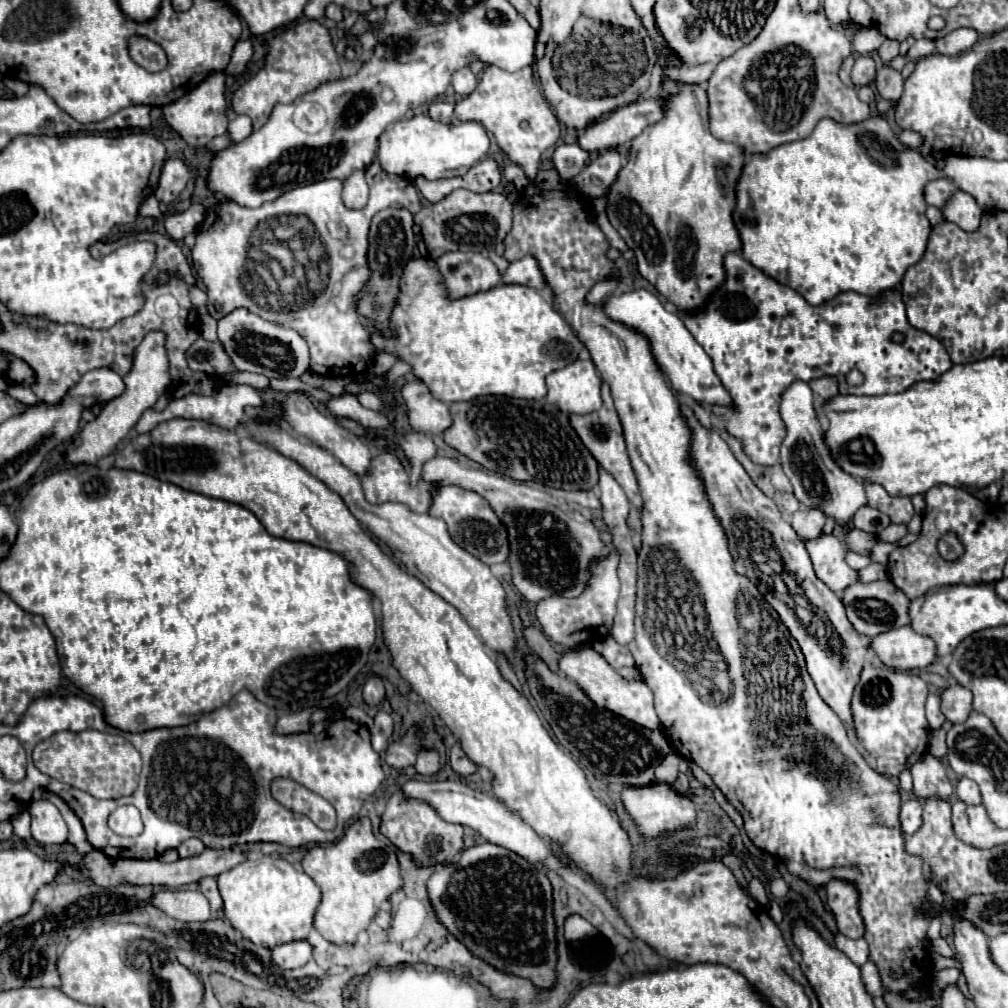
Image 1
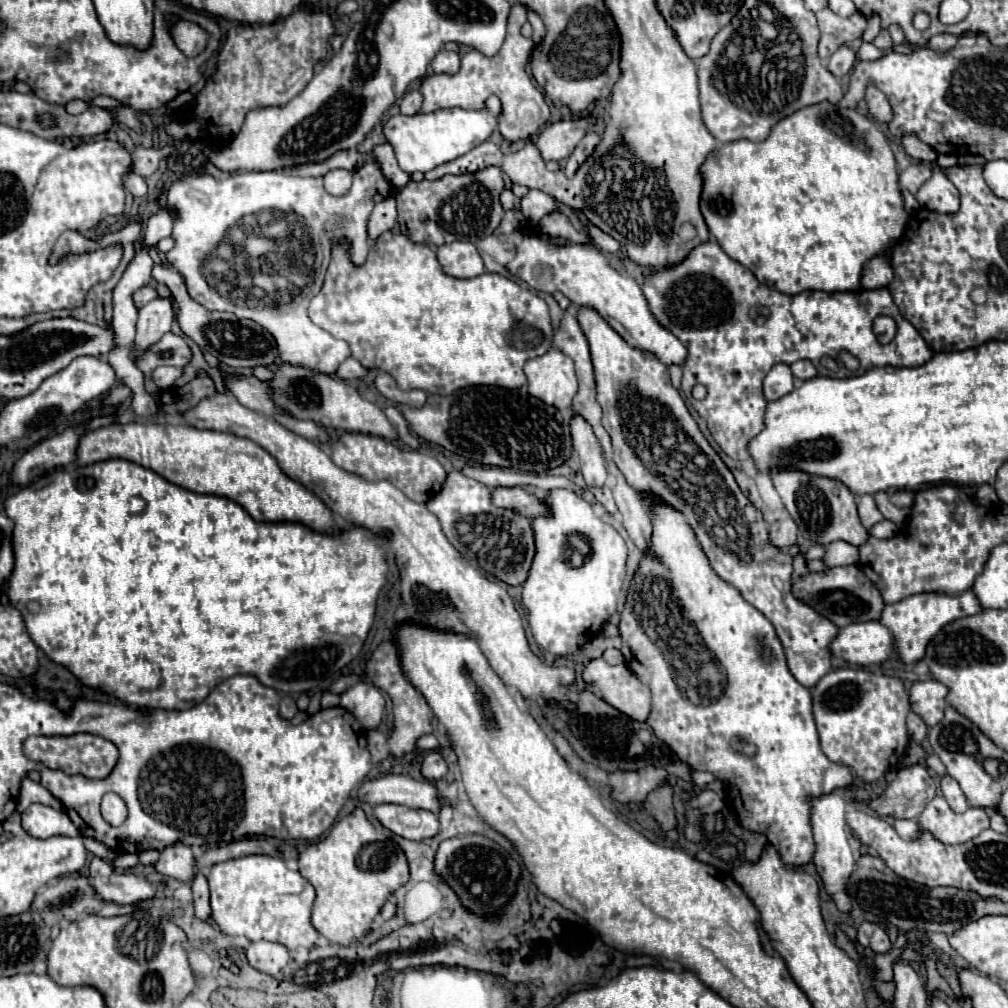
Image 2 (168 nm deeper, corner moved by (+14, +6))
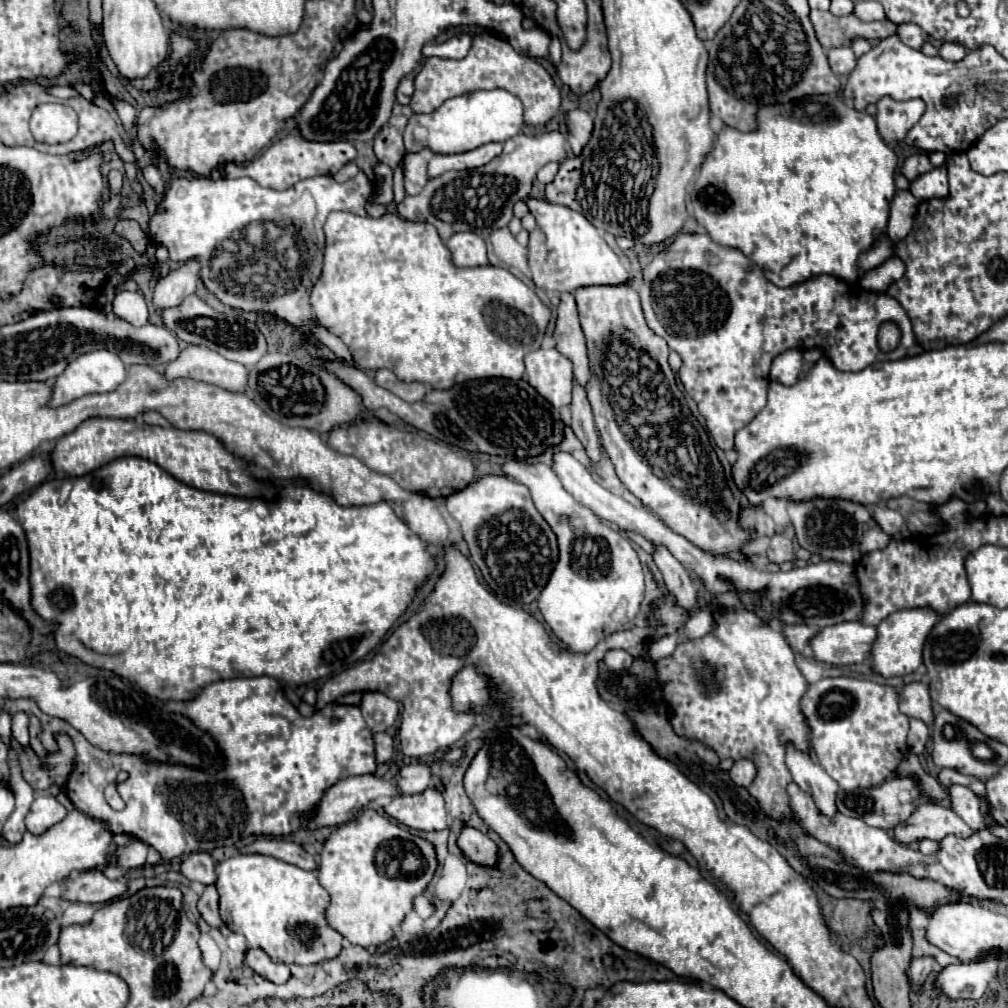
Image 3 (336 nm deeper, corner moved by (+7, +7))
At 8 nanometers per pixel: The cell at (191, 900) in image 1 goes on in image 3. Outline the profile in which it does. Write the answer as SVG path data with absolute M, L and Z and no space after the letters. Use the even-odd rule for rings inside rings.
M91 869L77 873L77 877L67 879L65 893L61 895L61 899L83 903L107 903L115 897L121 897L125 889L127 889L125 879L111 881L99 869Z

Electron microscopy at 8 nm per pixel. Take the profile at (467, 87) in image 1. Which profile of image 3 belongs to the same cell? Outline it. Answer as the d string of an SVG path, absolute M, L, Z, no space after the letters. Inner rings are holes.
M467 33L455 35L445 43L427 43L421 53L423 57L443 57L443 59L463 59L471 47L471 37Z

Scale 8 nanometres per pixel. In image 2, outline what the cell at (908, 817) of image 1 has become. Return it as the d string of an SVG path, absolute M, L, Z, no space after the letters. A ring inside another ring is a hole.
M894 820L894 828L906 840L914 838L916 836L916 830L918 830L918 826L912 820Z

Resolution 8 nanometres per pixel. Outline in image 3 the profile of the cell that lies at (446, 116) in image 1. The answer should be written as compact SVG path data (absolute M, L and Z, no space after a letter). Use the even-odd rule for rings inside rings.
M403 77L399 87L397 87L397 91L395 91L395 95L397 95L397 103L409 105L409 99L413 95L413 81L409 77Z

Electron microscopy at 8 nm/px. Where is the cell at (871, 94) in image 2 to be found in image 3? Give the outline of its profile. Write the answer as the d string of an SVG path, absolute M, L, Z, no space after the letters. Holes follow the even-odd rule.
M883 97L877 101L877 129L885 143L905 139L907 131L921 119L925 113L925 103L921 99L913 101L893 101Z

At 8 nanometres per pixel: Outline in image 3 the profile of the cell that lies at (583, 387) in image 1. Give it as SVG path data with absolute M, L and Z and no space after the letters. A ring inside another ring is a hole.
M537 349L525 355L525 379L553 407L571 403L573 365L557 349Z

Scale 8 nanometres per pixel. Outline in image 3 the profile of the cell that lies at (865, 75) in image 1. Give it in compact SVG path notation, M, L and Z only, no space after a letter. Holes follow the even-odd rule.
M835 47L827 51L829 57L829 65L837 75L849 75L853 71L853 67L857 65L857 57L851 51L851 47Z

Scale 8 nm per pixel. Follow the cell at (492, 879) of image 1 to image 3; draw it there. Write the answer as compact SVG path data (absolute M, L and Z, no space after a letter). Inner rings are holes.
M465 827L459 835L459 847L467 859L493 867L497 863L497 845L481 831L473 827Z

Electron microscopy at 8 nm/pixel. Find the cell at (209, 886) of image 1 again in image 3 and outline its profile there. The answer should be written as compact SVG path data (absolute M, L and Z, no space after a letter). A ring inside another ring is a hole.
M207 885L205 887L205 893L201 895L199 899L199 905L197 905L201 917L211 925L211 927L221 927L223 921L219 917L219 893L215 889L215 885Z

